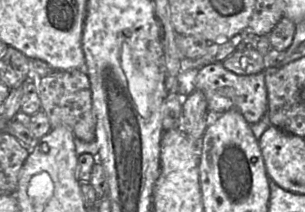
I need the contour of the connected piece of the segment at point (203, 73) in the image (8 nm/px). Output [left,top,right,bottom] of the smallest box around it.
[195,62,268,125]

